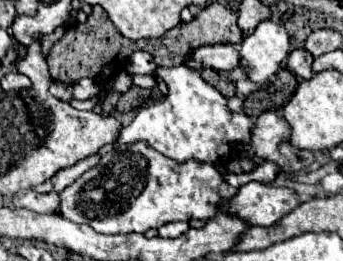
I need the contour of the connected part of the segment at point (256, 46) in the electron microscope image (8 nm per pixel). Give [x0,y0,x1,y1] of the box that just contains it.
[240,19,290,83]

